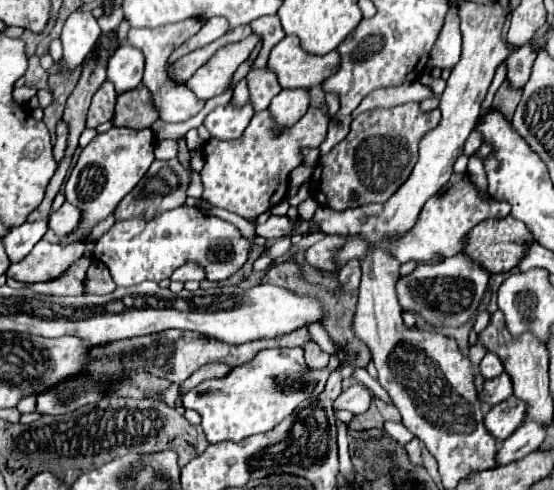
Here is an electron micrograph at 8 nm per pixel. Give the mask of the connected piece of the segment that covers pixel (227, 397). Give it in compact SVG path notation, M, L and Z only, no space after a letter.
M268 348L260 350L250 362L234 366L226 376L200 382L188 394L184 394L182 404L185 409L195 410L202 416L202 428L206 432L208 442L214 444L222 440L244 440L246 436L272 430L296 410L296 404L300 404L306 398L318 396L328 380L328 372L330 368L310 370L304 362L304 348Z

